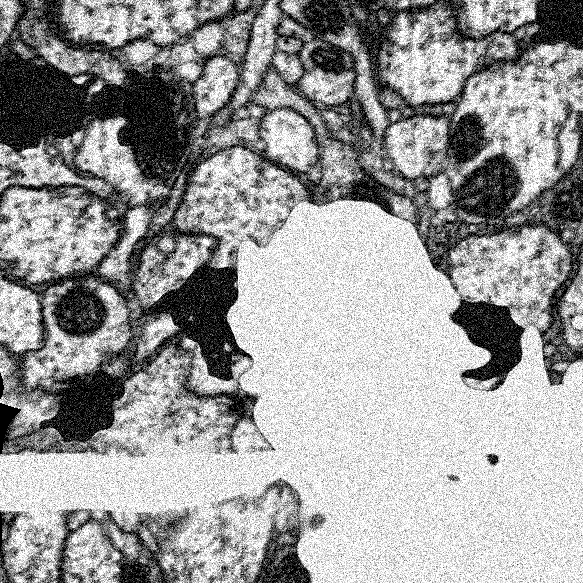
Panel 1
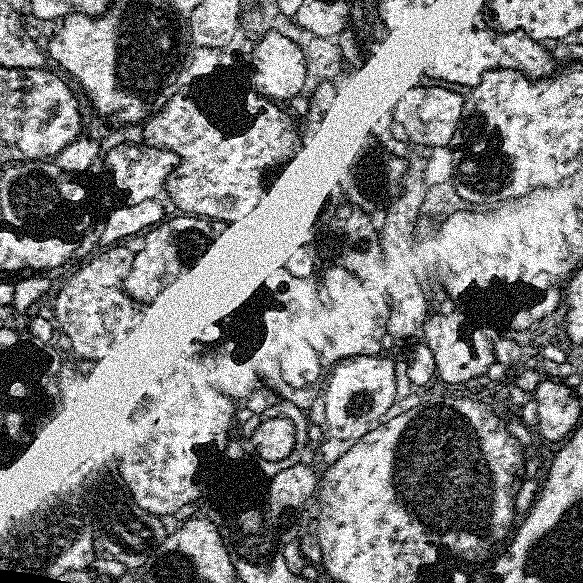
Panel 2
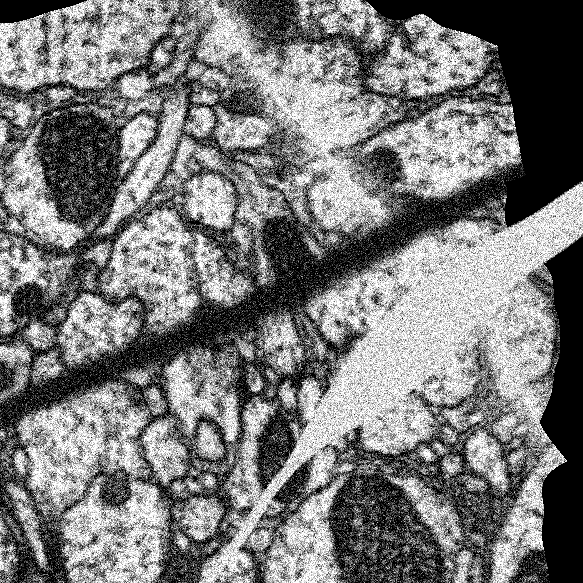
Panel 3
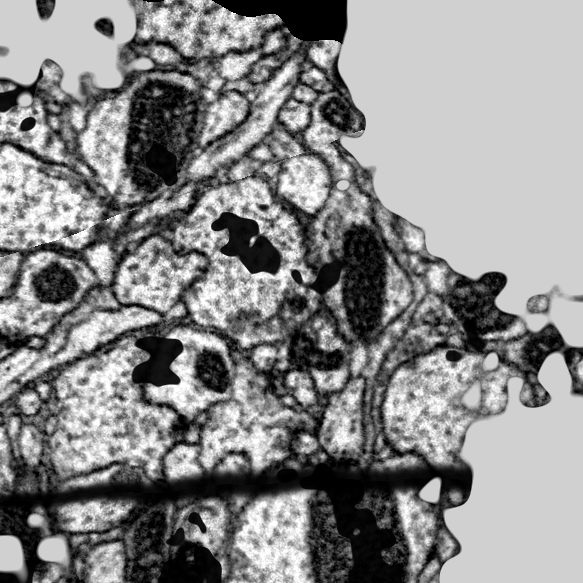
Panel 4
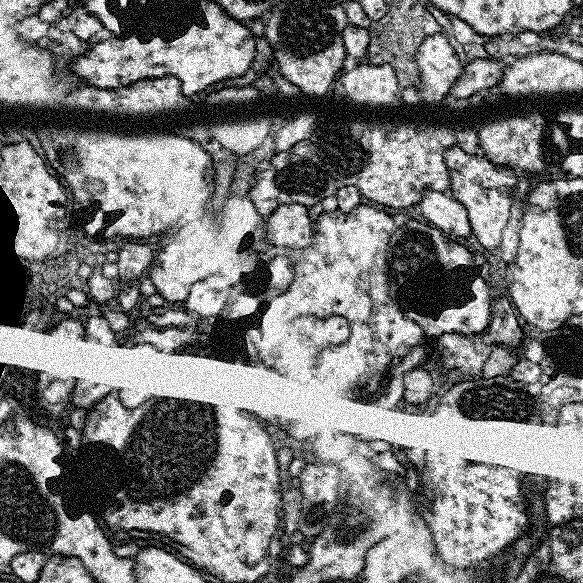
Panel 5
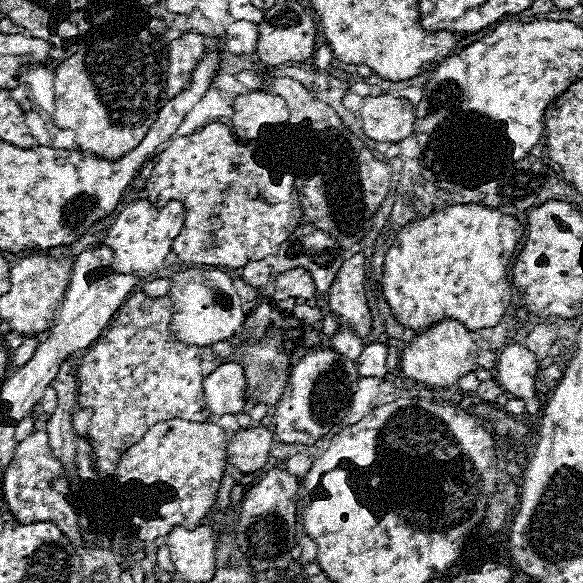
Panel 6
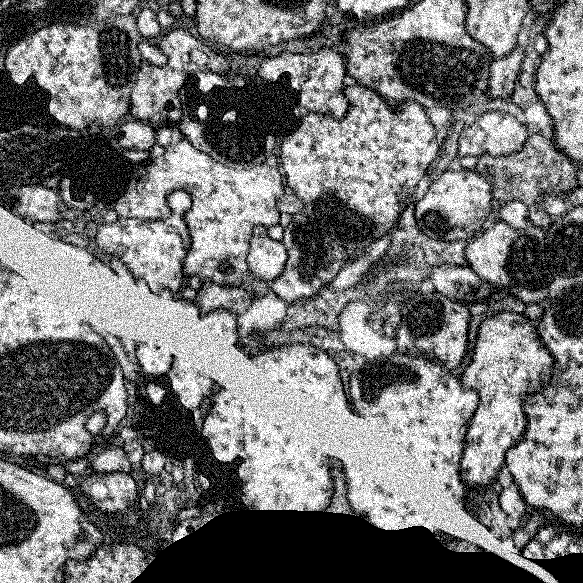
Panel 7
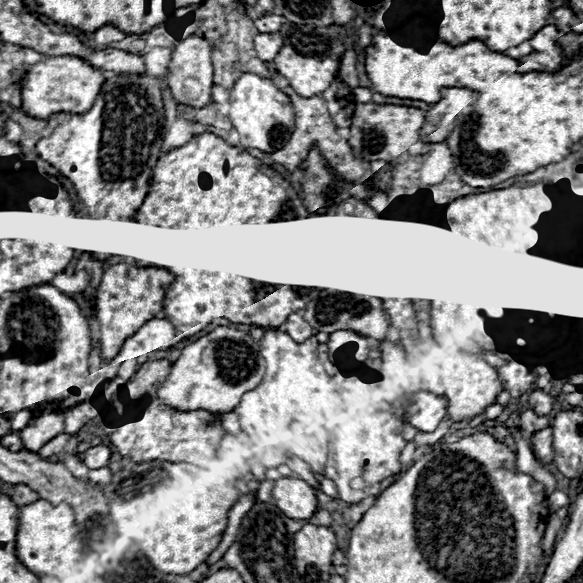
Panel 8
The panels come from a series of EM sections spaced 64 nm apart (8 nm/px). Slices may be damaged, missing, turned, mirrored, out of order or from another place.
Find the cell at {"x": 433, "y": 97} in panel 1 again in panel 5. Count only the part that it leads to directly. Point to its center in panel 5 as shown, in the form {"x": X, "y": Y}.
{"x": 206, "y": 46}

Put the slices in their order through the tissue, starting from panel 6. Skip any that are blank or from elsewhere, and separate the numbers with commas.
6, 3, 4, 1, 2, 8, 7, 5

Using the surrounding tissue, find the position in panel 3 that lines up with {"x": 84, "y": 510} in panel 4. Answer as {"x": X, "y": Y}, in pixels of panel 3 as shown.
{"x": 102, "y": 582}

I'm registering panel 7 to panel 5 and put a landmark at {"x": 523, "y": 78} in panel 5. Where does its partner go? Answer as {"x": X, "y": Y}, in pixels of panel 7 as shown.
{"x": 498, "y": 46}

